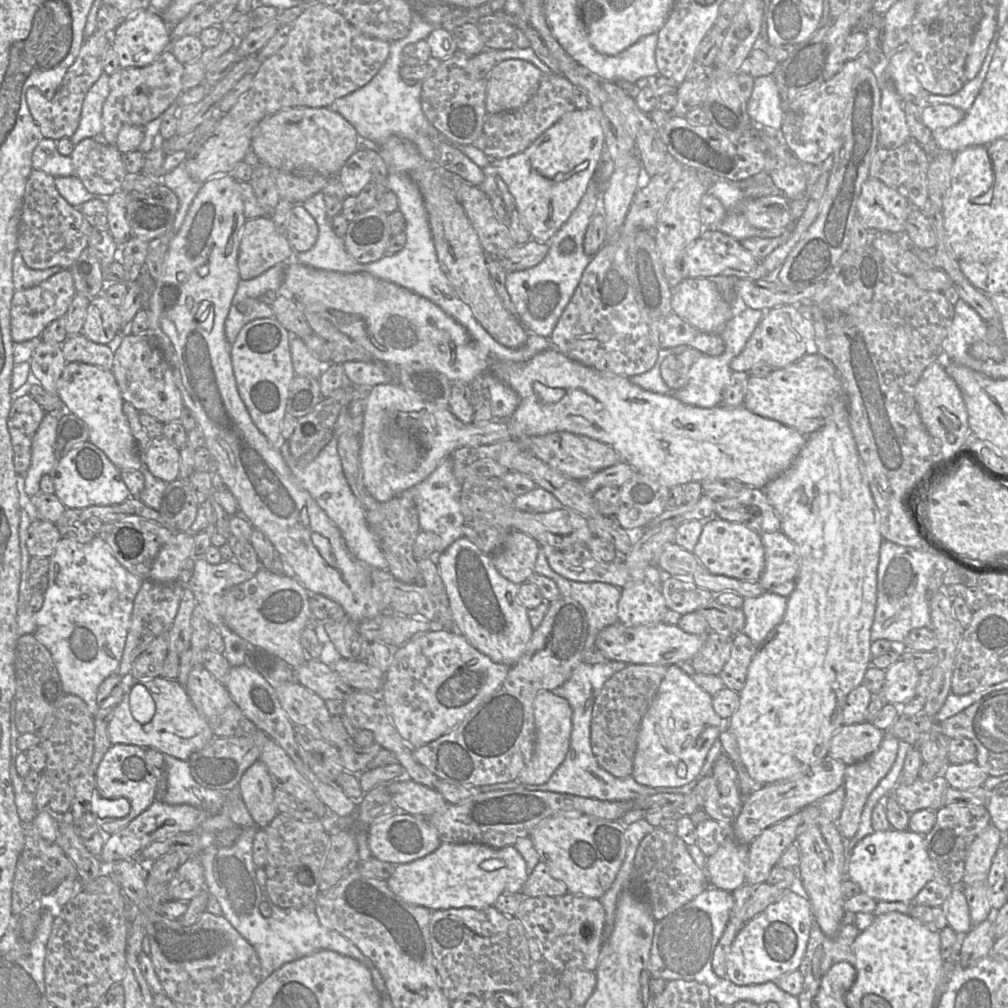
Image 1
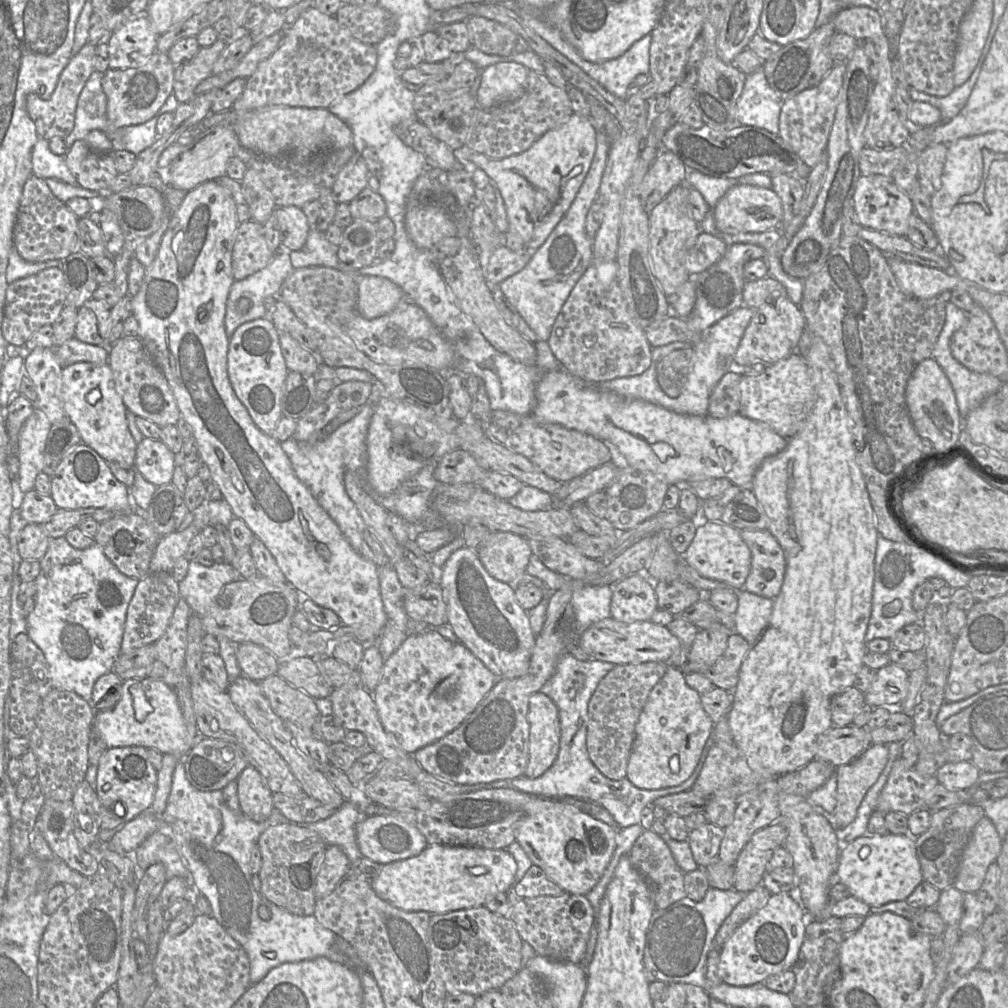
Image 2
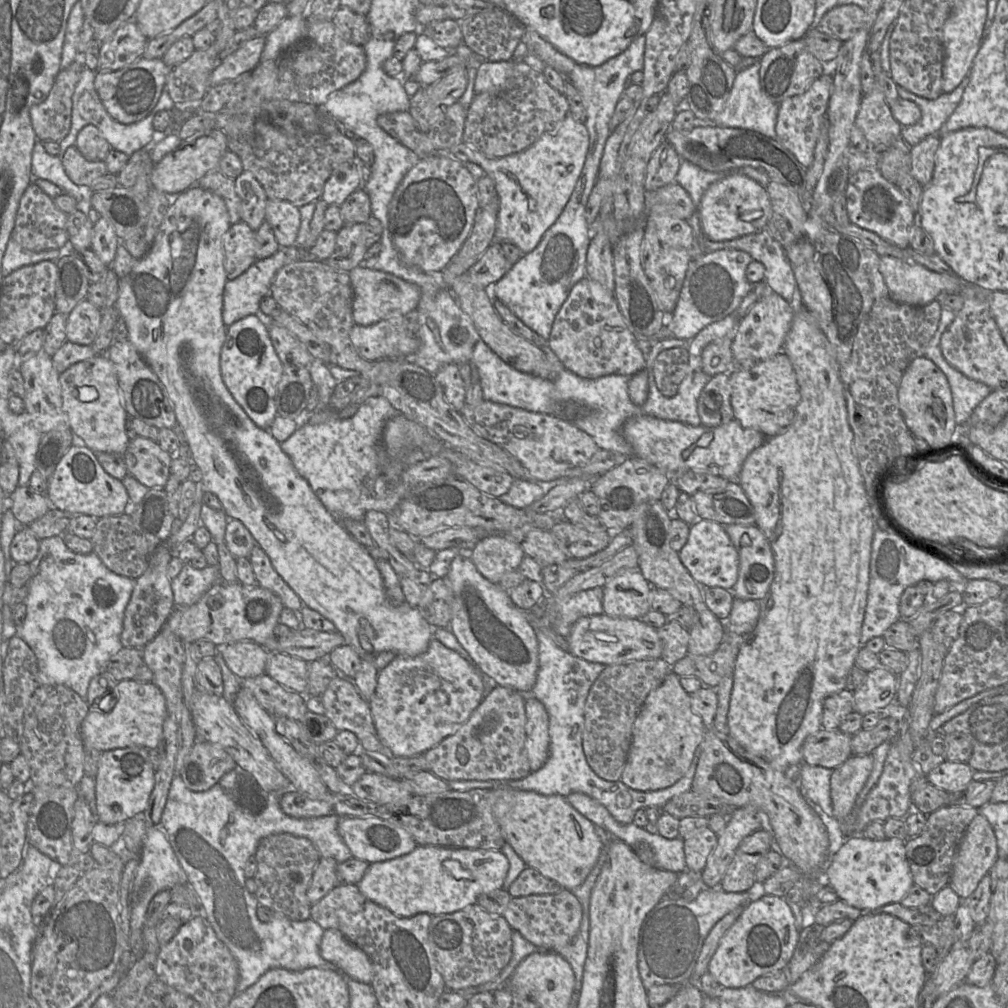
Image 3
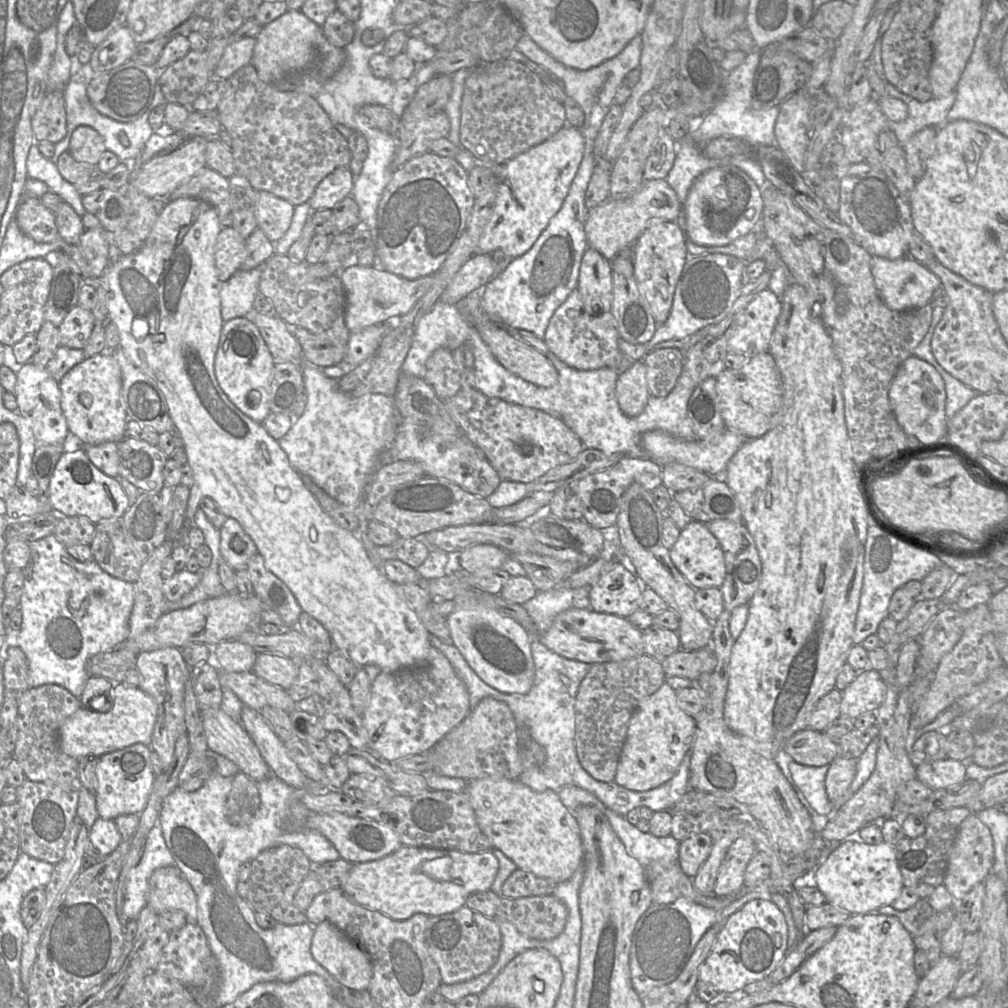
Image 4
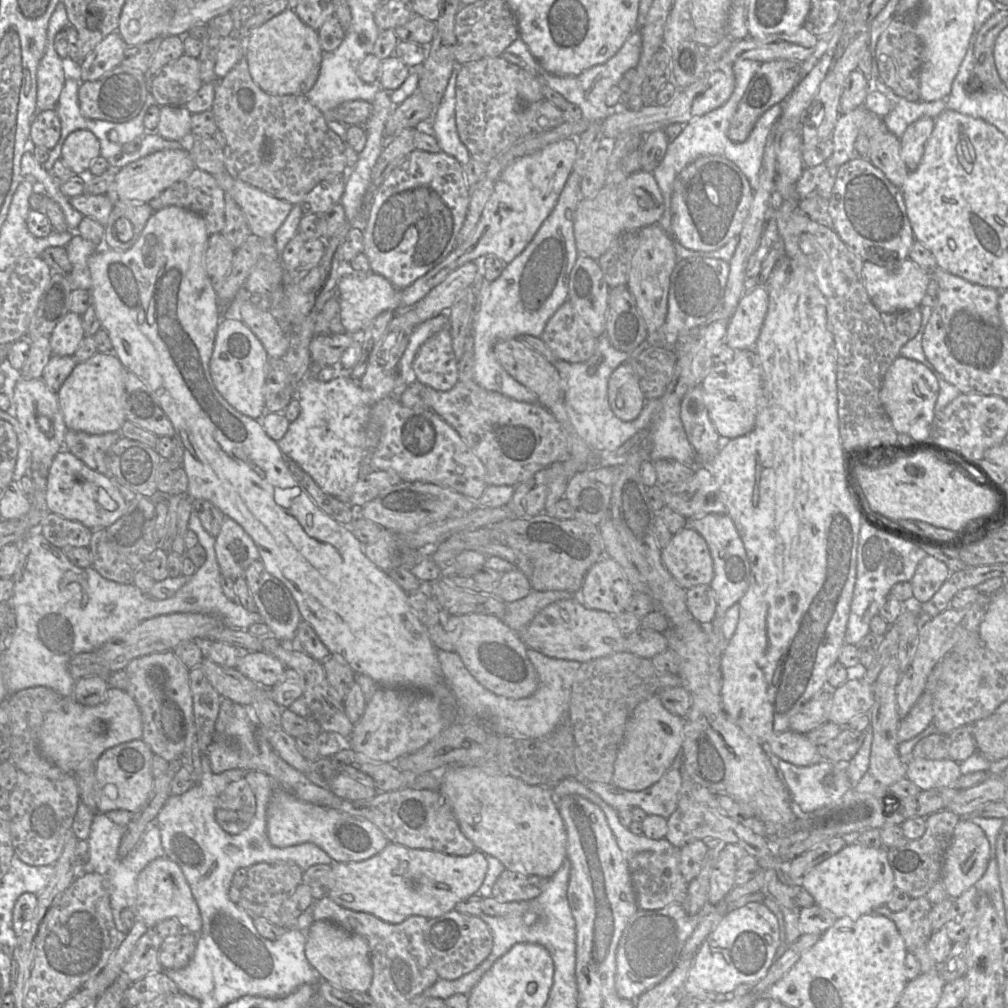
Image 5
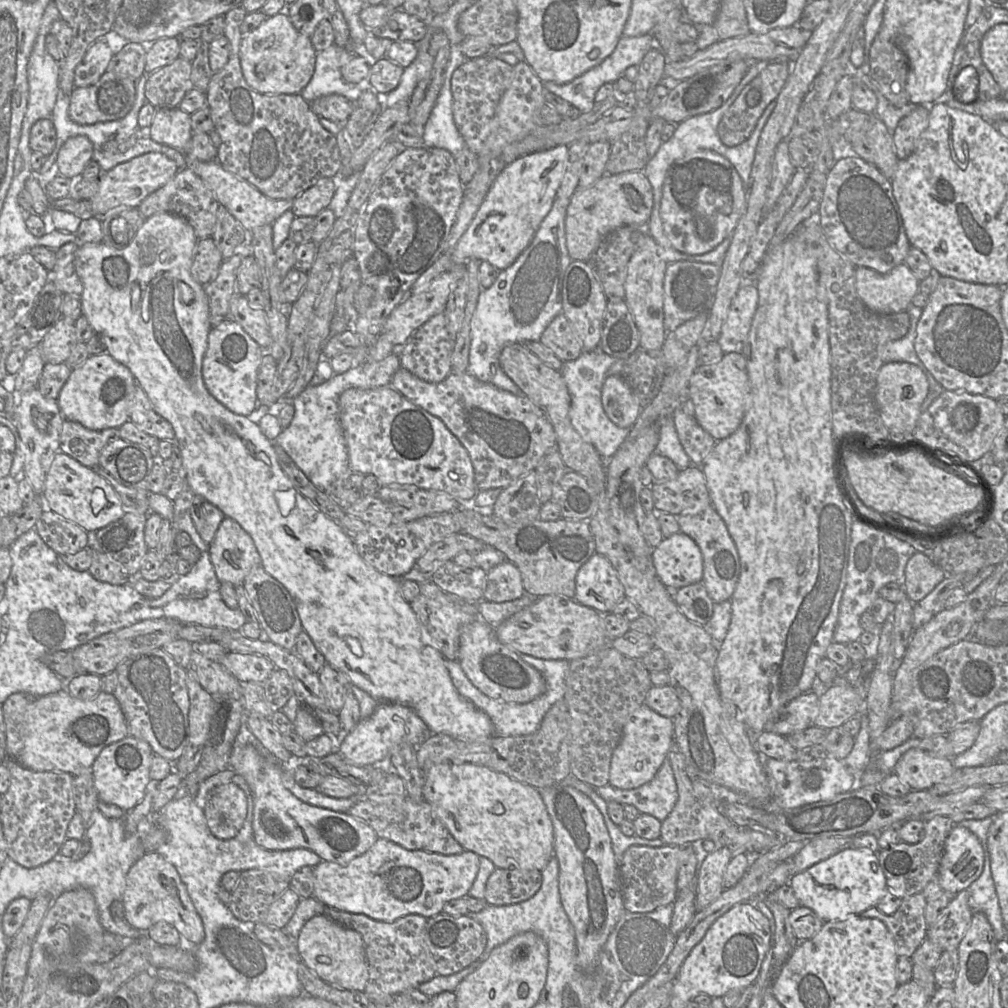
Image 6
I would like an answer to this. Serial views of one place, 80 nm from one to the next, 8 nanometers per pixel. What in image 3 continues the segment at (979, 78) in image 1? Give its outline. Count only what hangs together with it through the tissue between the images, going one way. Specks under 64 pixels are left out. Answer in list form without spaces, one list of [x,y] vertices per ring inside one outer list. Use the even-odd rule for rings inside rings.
[[[967,75],[958,87],[949,93],[942,93],[934,100],[917,96],[897,86],[899,97],[913,101],[921,110],[921,119],[917,123],[901,127],[902,139],[911,147],[929,135],[938,134],[944,123],[958,107],[968,82]]]

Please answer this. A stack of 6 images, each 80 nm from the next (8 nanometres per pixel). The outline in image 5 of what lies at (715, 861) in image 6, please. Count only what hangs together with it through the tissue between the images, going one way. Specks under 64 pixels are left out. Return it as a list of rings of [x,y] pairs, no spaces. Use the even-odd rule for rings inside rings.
[[[726,844],[719,853],[710,876],[708,903],[718,904],[735,887],[738,861],[748,854],[736,844]]]

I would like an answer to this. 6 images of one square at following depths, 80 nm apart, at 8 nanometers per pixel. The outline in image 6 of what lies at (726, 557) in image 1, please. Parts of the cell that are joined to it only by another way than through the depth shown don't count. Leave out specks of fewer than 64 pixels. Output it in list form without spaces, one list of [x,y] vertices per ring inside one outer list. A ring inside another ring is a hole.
[[[678,532],[653,548],[656,574],[669,590],[698,583],[703,578],[703,557],[699,546],[688,535]]]

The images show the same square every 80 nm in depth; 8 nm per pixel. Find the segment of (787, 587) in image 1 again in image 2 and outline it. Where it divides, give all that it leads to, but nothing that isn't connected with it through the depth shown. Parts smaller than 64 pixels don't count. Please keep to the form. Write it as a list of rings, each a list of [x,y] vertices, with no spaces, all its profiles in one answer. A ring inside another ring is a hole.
[[[739,530],[751,552],[751,569],[743,589],[762,597],[774,599],[782,588],[786,572],[785,552],[766,530]]]

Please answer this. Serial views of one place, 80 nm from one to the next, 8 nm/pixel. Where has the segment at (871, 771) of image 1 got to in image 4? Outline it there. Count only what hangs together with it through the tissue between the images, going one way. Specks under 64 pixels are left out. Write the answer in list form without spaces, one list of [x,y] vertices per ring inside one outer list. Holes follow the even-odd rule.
[[[837,757],[828,769],[825,788],[830,802],[834,803],[848,791],[856,774],[857,759]]]

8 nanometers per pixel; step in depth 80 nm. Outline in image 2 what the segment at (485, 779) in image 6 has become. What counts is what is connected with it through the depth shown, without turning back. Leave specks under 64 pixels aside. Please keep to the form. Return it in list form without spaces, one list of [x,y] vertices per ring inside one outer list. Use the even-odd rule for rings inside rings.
[[[538,797],[529,804],[529,809],[517,829],[516,841],[531,862],[540,867],[547,878],[559,885],[564,892],[586,896],[600,880],[614,854],[617,833],[617,828],[593,818],[568,800]]]

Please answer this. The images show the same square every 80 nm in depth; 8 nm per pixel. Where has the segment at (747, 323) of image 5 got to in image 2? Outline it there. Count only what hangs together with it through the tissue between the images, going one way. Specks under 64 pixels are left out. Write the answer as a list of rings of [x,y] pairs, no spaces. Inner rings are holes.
[[[788,297],[780,298],[771,304],[764,304],[755,309],[733,357],[734,362],[741,366],[756,362],[766,365],[774,364],[796,352],[799,340],[805,330],[806,320],[799,306],[791,302]]]

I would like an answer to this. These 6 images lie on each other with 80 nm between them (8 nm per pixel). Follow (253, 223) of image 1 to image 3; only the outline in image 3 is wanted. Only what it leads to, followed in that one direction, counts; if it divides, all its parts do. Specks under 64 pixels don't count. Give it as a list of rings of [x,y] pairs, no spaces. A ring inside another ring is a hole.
[[[246,223],[232,224],[223,239],[224,269],[228,280],[243,274],[256,258],[256,233]]]

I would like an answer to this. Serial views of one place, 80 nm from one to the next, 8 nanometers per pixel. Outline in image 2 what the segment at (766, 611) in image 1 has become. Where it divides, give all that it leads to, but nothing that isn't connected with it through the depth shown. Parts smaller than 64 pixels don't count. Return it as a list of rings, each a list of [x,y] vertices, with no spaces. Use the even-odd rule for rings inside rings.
[[[744,589],[737,591],[737,597],[738,608],[734,614],[732,632],[741,635],[751,644],[768,626],[774,601]]]

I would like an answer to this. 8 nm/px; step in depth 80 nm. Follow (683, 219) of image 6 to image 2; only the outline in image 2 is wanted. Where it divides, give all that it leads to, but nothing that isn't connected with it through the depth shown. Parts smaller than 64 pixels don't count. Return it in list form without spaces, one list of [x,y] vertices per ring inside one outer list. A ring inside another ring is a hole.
[[[738,184],[730,188],[711,209],[716,228],[727,234],[764,232],[779,227],[783,220],[783,207],[779,196],[768,188]]]

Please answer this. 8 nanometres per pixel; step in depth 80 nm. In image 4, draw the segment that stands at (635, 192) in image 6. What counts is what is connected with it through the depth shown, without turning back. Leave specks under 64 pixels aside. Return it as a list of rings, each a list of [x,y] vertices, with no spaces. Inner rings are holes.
[[[664,179],[644,180],[639,190],[625,200],[608,199],[588,210],[584,230],[589,247],[603,257],[612,260],[620,251],[633,247],[634,242],[651,225],[657,222],[675,221],[683,214],[683,203]]]

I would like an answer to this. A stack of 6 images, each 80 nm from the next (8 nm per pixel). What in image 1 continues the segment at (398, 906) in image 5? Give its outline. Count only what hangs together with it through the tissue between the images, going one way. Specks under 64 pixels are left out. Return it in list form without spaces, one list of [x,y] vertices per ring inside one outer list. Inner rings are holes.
[[[441,843],[435,851],[422,858],[395,865],[386,881],[390,890],[408,904],[435,911],[493,906],[499,896],[520,892],[528,876],[526,862],[514,845],[493,848],[478,843]]]

